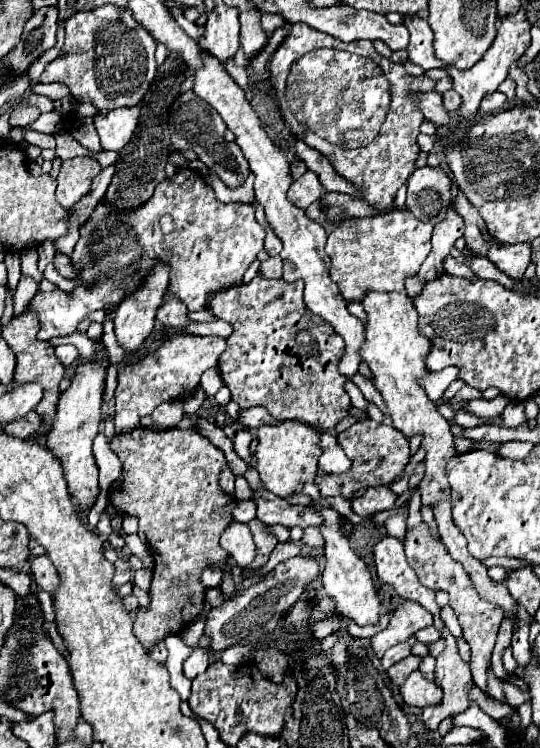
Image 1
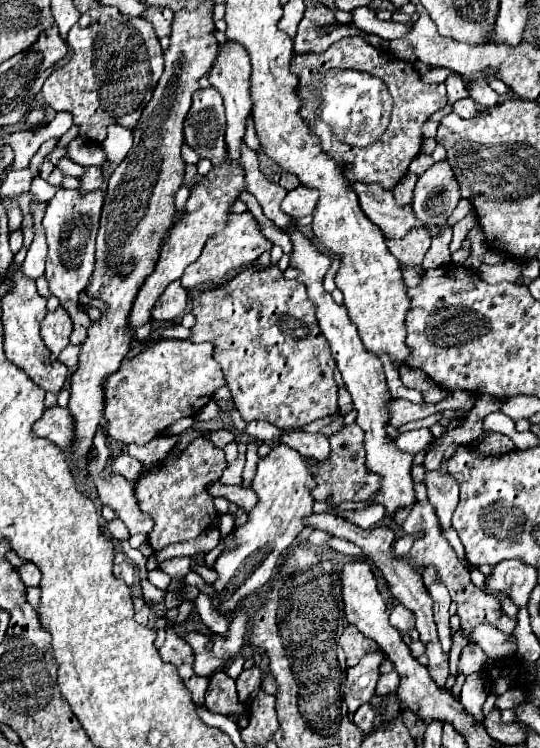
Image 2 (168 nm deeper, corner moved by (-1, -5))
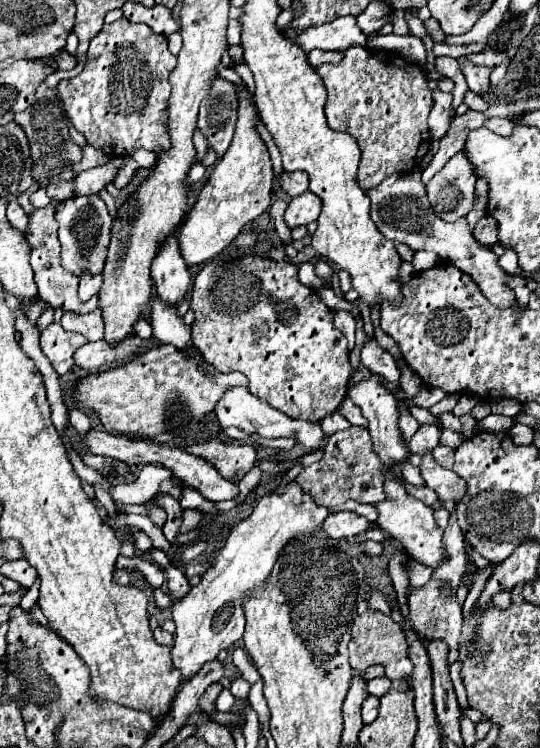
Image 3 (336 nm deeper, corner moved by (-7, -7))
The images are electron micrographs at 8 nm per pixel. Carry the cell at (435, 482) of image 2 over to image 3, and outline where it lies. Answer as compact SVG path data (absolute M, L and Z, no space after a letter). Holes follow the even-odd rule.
M426 451L422 455L422 461L420 461L420 473L424 477L424 483L426 487L430 487L432 491L436 491L436 495L444 501L454 501L458 503L460 497L464 495L464 479L460 479L454 471L446 471L442 469L434 457L432 457L432 451Z

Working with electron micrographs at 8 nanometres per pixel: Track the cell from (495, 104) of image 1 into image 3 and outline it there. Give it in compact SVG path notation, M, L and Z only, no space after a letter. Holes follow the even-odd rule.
M466 61L464 65L460 65L460 69L462 69L462 73L464 73L466 81L468 81L470 91L474 91L478 95L484 95L484 93L490 91L488 77L490 77L490 71L492 69L482 67L482 65L474 65L472 61Z

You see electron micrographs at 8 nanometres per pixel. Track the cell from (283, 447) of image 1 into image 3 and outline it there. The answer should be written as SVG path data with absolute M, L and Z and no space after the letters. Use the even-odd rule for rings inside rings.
M292 481L282 495L266 493L252 515L230 529L226 545L208 561L202 581L172 605L172 619L176 623L172 663L184 681L190 681L204 663L214 661L222 649L232 649L242 639L246 627L242 611L244 593L264 585L286 541L314 531L326 517L328 509L316 505L312 497Z

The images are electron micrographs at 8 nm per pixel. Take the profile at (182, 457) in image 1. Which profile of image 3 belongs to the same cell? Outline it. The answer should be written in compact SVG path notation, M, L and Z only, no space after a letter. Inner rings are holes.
M186 509L184 515L182 515L182 527L180 527L180 531L182 533L192 531L200 523L200 519L202 519L202 513L198 509Z

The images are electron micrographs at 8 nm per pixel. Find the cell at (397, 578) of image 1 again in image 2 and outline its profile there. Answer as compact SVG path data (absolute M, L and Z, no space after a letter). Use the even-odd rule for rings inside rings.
M404 535L404 537L396 539L396 543L394 543L394 555L398 555L398 559L406 559L410 547L412 547L412 539L408 535Z

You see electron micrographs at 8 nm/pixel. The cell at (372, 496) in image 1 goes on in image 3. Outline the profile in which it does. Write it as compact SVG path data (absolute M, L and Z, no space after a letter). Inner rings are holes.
M340 511L334 515L328 515L324 521L324 531L332 537L332 539L346 539L346 537L354 537L360 535L364 531L370 529L370 523L366 521L366 517L360 517L352 511Z

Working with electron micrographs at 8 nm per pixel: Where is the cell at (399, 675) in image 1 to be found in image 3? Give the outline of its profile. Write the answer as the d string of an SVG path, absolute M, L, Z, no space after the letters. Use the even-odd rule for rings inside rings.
M376 677L376 679L366 683L366 691L370 695L376 695L376 697L382 697L388 689L390 689L390 679L388 677Z

